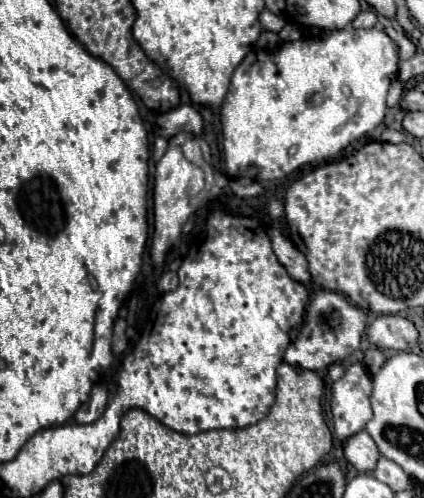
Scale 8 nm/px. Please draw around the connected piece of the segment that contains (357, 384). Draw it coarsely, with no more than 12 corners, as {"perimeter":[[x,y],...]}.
{"perimeter":[[353,362],[333,382],[339,440],[371,420],[371,376]]}

